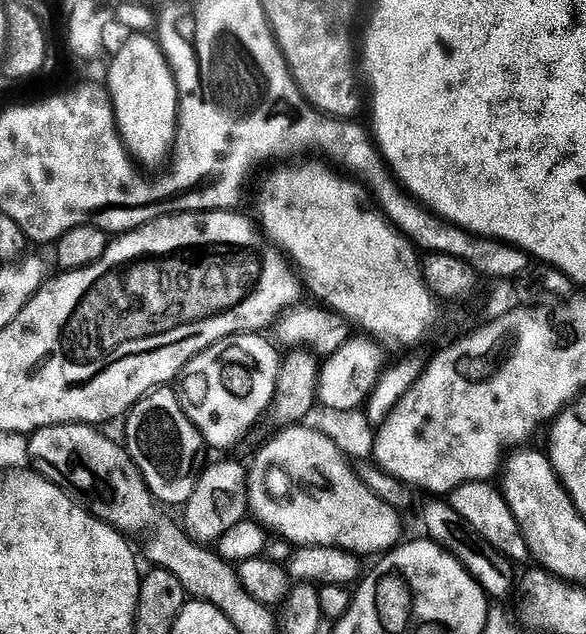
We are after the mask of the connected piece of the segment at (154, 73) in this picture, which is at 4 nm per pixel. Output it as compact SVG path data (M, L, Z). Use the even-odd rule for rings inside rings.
M146 34L131 35L124 48L109 61L108 91L114 106L114 118L118 122L118 131L122 133L122 143L139 165L158 164L162 159L165 161L171 155L179 129L178 90L173 70L159 45L151 37L150 41L148 36Z

